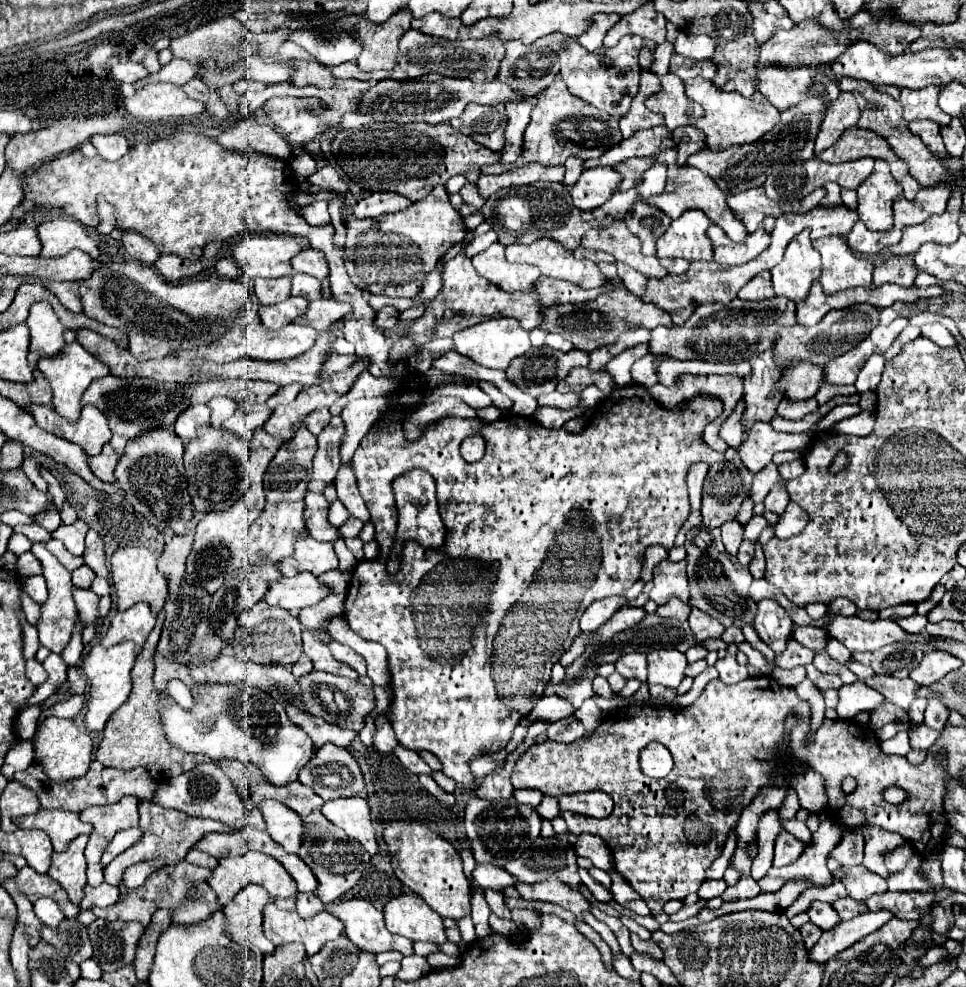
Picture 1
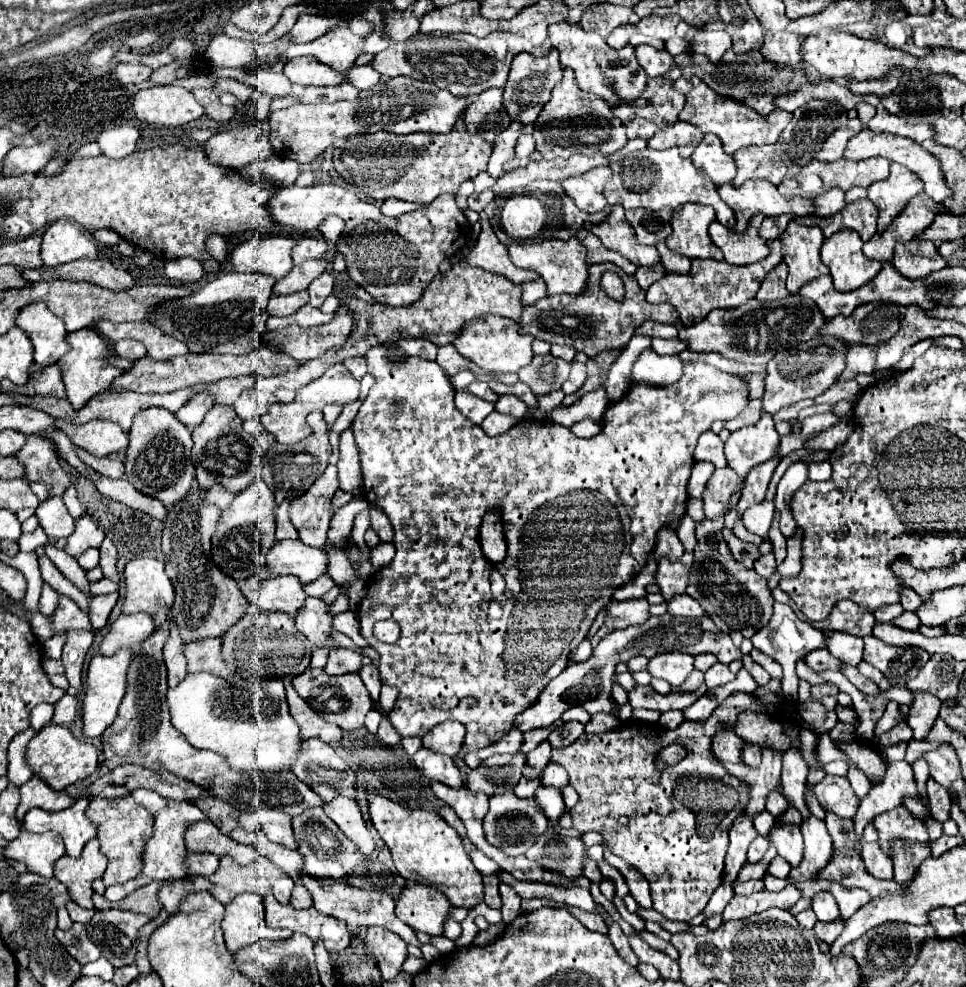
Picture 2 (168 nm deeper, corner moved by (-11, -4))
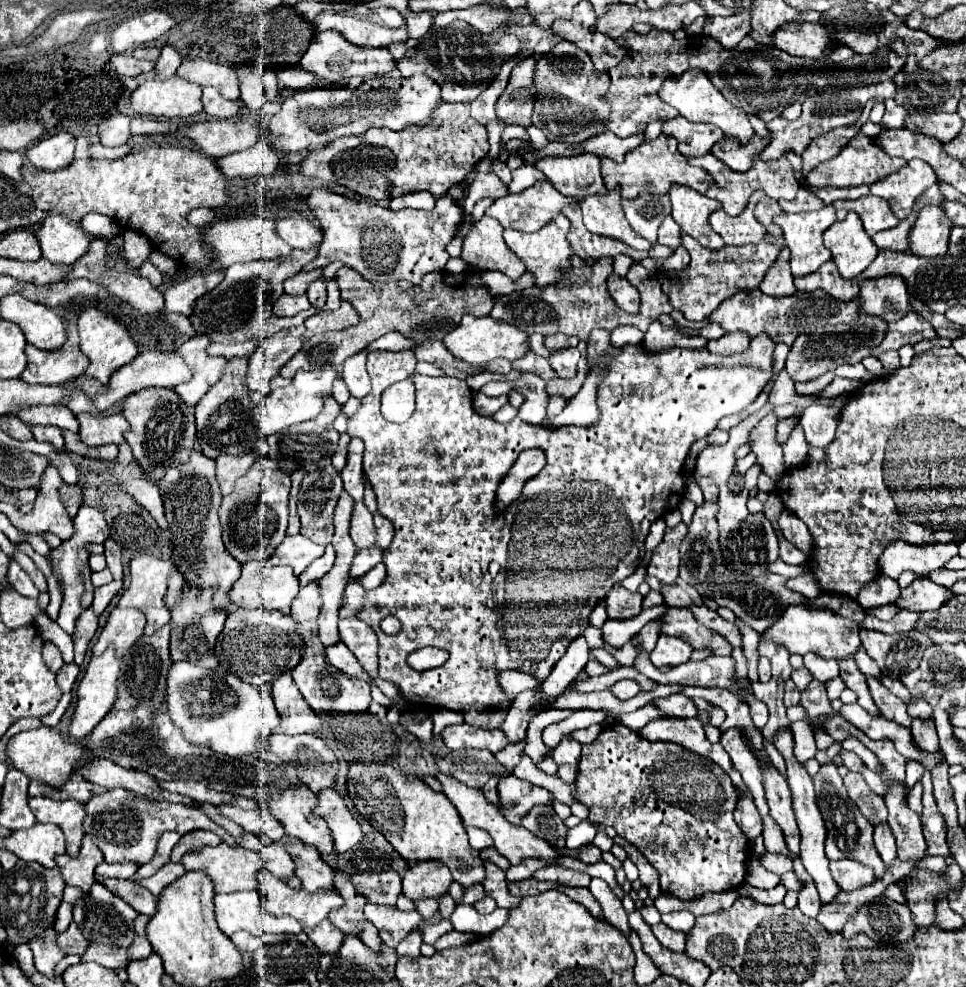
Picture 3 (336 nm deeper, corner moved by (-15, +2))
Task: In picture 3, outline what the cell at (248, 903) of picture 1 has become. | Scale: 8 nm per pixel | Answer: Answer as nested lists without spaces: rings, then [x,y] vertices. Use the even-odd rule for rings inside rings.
[[[257,890],[217,894],[215,914],[217,914],[217,924],[225,936],[233,936],[239,930],[251,932],[255,936],[263,932],[283,932],[283,934],[301,932],[299,922],[295,922],[293,918],[269,916],[261,906]]]

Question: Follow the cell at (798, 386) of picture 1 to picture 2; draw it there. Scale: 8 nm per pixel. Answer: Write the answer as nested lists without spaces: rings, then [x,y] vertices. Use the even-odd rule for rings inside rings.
[[[855,344],[847,354],[847,368],[841,378],[853,380],[857,374],[873,374],[877,370],[877,346]]]

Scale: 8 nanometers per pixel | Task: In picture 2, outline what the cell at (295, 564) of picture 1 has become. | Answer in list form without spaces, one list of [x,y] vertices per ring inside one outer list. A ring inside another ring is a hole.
[[[281,540],[267,554],[267,566],[273,576],[293,574],[307,584],[325,572],[327,552],[305,546],[301,540]]]

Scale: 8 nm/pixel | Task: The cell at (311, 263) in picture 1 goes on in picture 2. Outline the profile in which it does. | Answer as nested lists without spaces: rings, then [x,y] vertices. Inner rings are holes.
[[[301,234],[295,240],[295,246],[291,250],[291,258],[293,258],[293,264],[301,264],[301,262],[305,262],[309,258],[325,256],[325,252],[327,252],[327,242],[323,238]]]

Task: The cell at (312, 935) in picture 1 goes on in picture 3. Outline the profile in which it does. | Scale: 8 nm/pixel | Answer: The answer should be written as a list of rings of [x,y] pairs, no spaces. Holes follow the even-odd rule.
[[[261,870],[257,880],[265,910],[273,916],[293,916],[305,928],[315,928],[333,908],[341,908],[345,904],[335,890],[319,890],[315,894],[307,890],[293,890],[267,870]]]

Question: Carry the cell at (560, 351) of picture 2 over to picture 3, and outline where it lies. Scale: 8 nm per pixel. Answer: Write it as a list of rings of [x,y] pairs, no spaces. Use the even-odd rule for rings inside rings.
[[[555,334],[555,336],[545,338],[545,346],[549,350],[561,350],[563,346],[577,346],[577,344],[579,344],[577,338],[569,338],[569,336],[563,336],[563,334]]]

